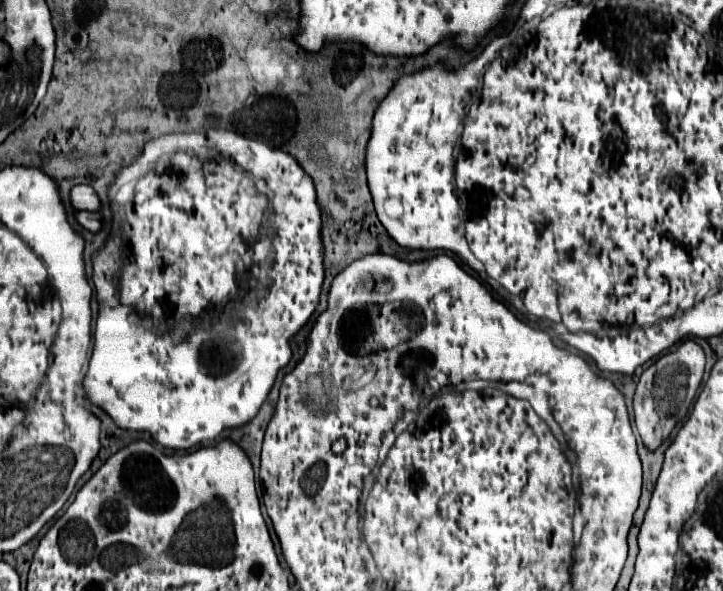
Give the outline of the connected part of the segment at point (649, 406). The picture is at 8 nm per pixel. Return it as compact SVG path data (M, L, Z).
M695 341L681 343L675 351L663 355L643 371L633 397L633 411L635 411L637 431L647 451L657 451L661 443L671 435L675 425L687 417L689 407L693 405L695 395L699 391L703 371L705 371L705 353Z

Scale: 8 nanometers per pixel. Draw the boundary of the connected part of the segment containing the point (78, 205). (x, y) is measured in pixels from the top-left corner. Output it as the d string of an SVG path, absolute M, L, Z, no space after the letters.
M75 185L69 193L69 203L75 211L97 211L99 209L99 199L95 191L89 185Z

